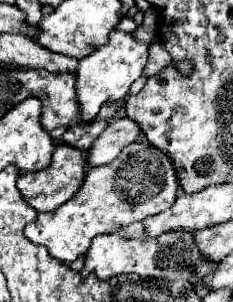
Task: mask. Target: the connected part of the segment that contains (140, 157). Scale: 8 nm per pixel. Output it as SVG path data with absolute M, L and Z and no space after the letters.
M133 142L113 162L89 168L83 188L57 210L39 214L37 222L25 228L25 236L45 246L53 258L69 264L87 252L95 236L159 214L171 208L179 194L179 172L171 164L171 158L147 142Z

